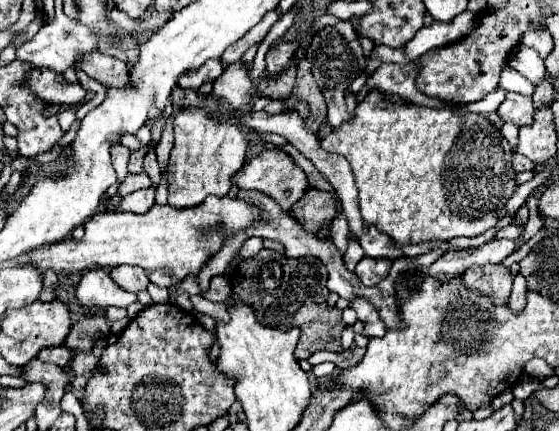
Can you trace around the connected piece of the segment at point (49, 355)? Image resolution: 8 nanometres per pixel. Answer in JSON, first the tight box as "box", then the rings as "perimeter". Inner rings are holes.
{"box":[37,346,71,368],"perimeter":[[[57,346],[57,348],[45,348],[45,350],[41,350],[37,354],[37,358],[41,362],[49,362],[49,364],[55,364],[59,368],[65,368],[69,364],[71,354],[69,354],[69,350],[65,346]]]}

